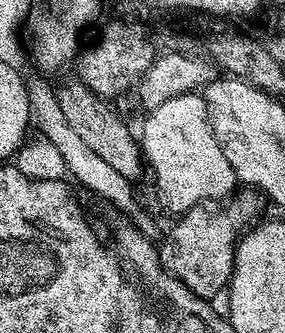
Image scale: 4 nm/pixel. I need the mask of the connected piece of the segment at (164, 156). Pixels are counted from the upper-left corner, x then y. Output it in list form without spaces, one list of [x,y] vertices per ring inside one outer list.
[[[204,95],[173,97],[146,116],[141,132],[139,128],[139,143],[144,163],[153,167],[153,180],[167,211],[184,214],[196,204],[221,202],[233,195],[239,181],[208,121]]]

